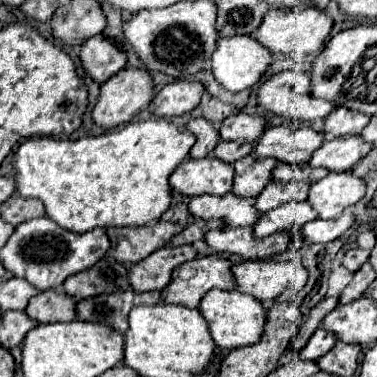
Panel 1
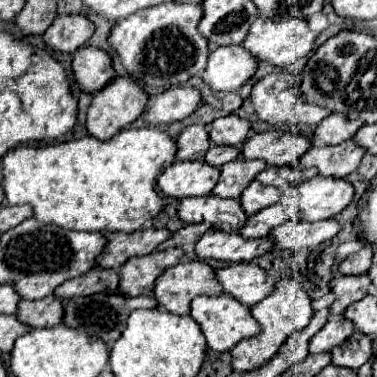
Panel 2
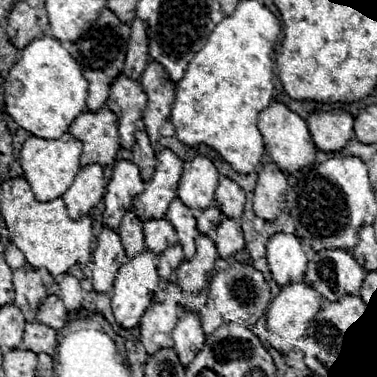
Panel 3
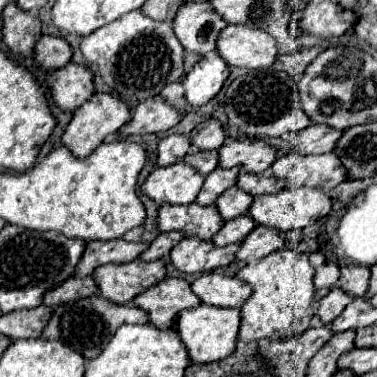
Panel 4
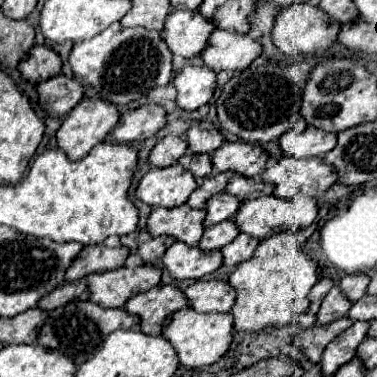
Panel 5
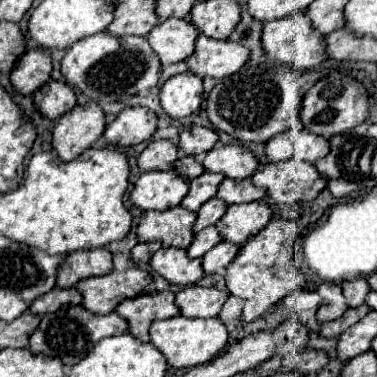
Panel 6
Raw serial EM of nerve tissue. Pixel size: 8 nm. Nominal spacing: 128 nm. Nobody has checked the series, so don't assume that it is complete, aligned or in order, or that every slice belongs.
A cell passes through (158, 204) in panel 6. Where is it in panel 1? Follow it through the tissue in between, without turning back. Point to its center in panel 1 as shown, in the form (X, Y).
(193, 177)

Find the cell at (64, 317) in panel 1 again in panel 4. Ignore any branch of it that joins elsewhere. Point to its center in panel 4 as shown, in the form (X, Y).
(27, 325)

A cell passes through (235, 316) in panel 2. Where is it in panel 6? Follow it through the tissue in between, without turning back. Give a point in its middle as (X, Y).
(185, 342)

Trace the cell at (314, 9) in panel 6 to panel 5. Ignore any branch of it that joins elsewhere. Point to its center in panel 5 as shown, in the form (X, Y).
(337, 4)

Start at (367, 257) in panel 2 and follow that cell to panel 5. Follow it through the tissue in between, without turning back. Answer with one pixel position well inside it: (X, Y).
(354, 287)

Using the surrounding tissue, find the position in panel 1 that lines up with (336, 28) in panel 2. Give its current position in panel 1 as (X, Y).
(336, 28)

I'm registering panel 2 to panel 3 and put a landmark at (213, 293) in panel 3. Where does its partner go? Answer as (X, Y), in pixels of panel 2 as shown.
(277, 128)

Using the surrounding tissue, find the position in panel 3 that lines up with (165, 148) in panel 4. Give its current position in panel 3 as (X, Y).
(235, 181)

